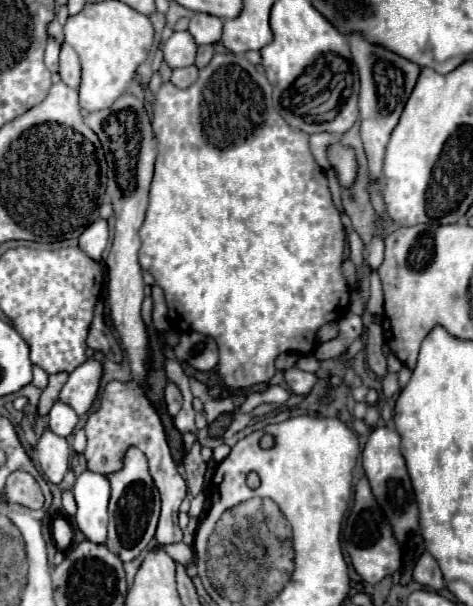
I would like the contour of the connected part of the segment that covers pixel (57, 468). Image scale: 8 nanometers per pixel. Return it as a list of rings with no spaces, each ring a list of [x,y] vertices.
[[[45,428],[43,436],[37,442],[37,458],[43,476],[59,484],[69,468],[69,444],[65,438],[59,438],[55,432]]]

